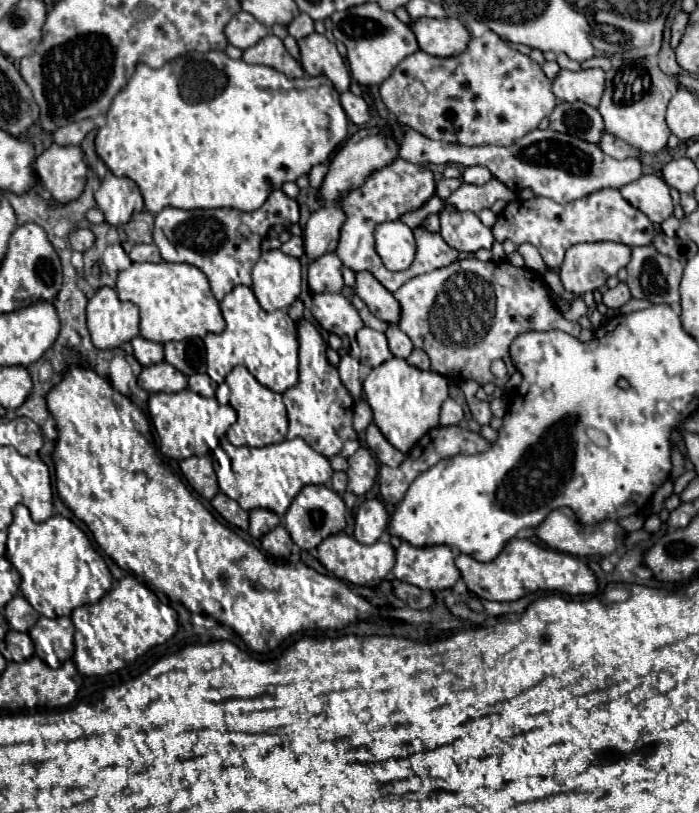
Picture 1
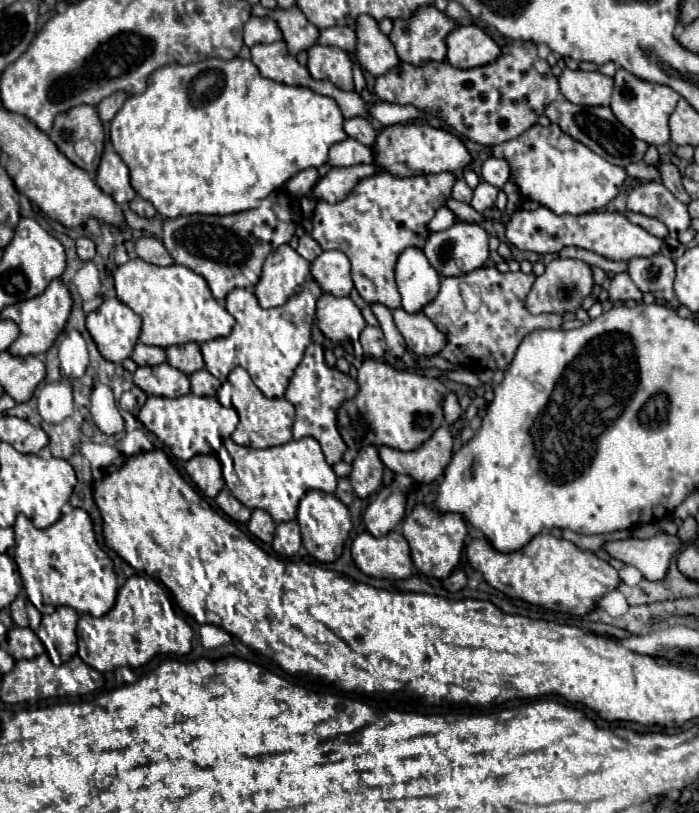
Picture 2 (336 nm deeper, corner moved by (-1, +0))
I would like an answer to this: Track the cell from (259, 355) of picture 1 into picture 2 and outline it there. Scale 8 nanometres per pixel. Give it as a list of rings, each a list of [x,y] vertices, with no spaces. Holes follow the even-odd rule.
[[[308,277],[302,285],[302,292],[292,295],[284,305],[274,309],[262,309],[258,299],[248,289],[232,289],[226,295],[226,309],[236,319],[236,325],[228,337],[202,343],[202,355],[206,369],[224,381],[234,367],[242,367],[250,373],[254,385],[266,397],[284,397],[284,391],[298,367],[306,345],[311,343],[311,331],[316,313],[316,301],[322,295],[318,283]]]

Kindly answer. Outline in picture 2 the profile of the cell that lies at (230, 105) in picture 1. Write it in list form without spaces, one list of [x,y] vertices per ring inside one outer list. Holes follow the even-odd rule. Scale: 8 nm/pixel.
[[[212,57],[212,59],[200,61],[200,63],[192,63],[192,65],[172,63],[172,65],[166,65],[166,67],[160,67],[158,71],[154,71],[148,79],[148,89],[140,95],[130,95],[126,99],[124,107],[112,119],[110,141],[114,145],[114,151],[122,157],[122,161],[130,169],[130,179],[132,179],[134,191],[142,199],[150,201],[162,217],[180,217],[180,215],[194,215],[194,213],[228,215],[228,213],[240,213],[240,211],[256,207],[258,201],[268,197],[272,191],[280,189],[296,173],[300,173],[308,167],[324,165],[328,161],[328,149],[334,143],[340,143],[348,137],[342,129],[342,121],[344,121],[344,117],[342,117],[342,113],[340,113],[340,109],[338,109],[338,105],[332,97],[318,95],[308,87],[292,87],[292,85],[286,85],[286,83],[276,83],[272,79],[266,79],[258,73],[256,65],[248,59],[234,57],[230,61],[224,61],[224,59]]]

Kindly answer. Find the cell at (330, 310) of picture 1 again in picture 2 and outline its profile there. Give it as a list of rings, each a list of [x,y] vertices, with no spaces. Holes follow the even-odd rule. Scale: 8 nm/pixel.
[[[322,293],[316,303],[316,319],[320,331],[330,341],[342,339],[358,339],[360,331],[366,327],[366,321],[360,309],[354,305],[350,297],[334,297],[330,293]]]

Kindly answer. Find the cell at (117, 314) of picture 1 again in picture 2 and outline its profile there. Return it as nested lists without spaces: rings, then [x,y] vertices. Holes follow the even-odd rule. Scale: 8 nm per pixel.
[[[104,299],[104,303],[96,311],[90,311],[86,317],[86,327],[92,335],[92,339],[96,341],[98,351],[102,353],[102,357],[106,357],[108,361],[114,361],[114,363],[122,363],[126,357],[130,357],[134,345],[138,343],[140,325],[142,325],[140,315],[136,315],[120,299]]]

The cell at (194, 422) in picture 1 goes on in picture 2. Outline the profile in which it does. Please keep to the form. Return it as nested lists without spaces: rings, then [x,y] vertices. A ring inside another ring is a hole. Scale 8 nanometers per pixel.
[[[194,393],[182,397],[148,397],[144,407],[138,413],[138,419],[148,431],[152,431],[176,459],[188,461],[194,455],[216,453],[226,437],[232,435],[239,423],[239,416],[234,407],[226,409],[214,397],[198,397]]]

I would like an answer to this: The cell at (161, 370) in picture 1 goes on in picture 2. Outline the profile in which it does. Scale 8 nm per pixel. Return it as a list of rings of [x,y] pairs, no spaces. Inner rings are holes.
[[[168,363],[156,367],[138,367],[134,373],[134,383],[146,395],[160,397],[182,397],[190,393],[190,379],[186,373],[174,369]]]

